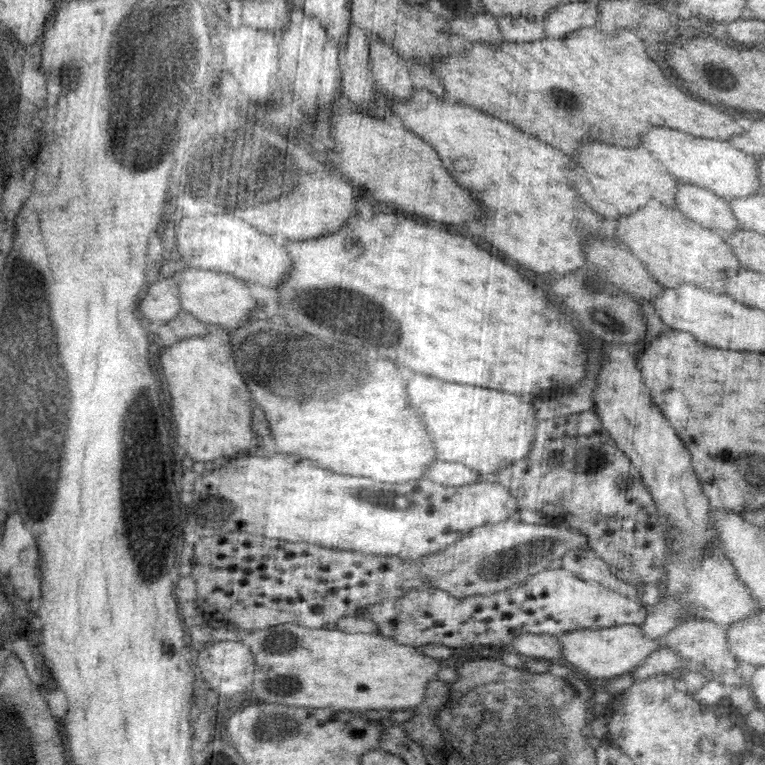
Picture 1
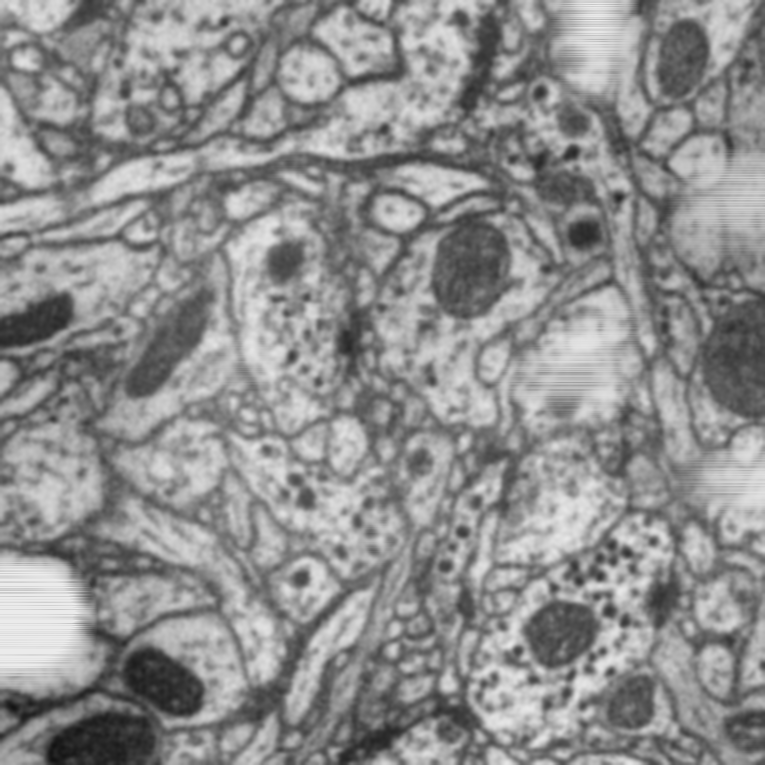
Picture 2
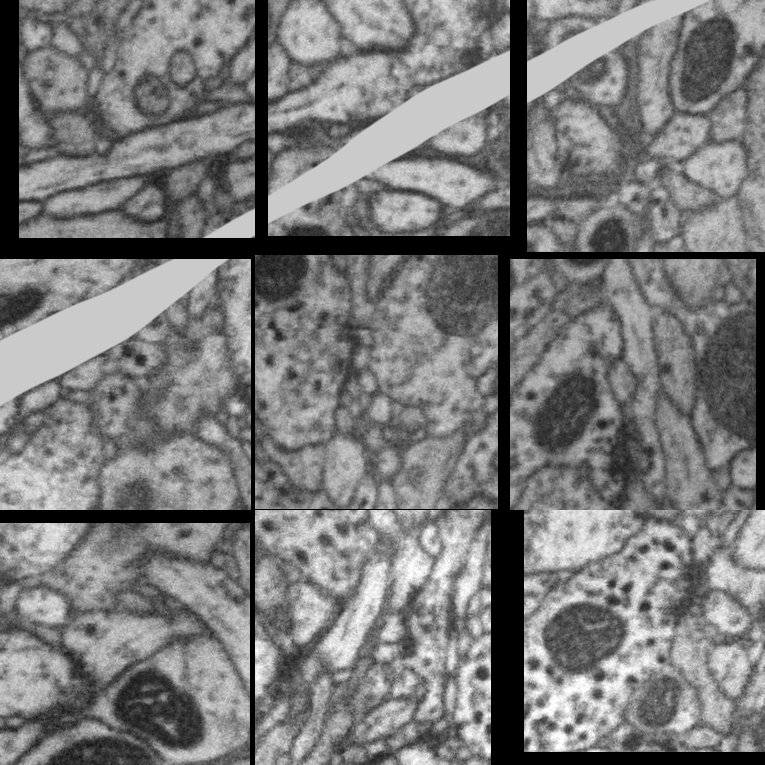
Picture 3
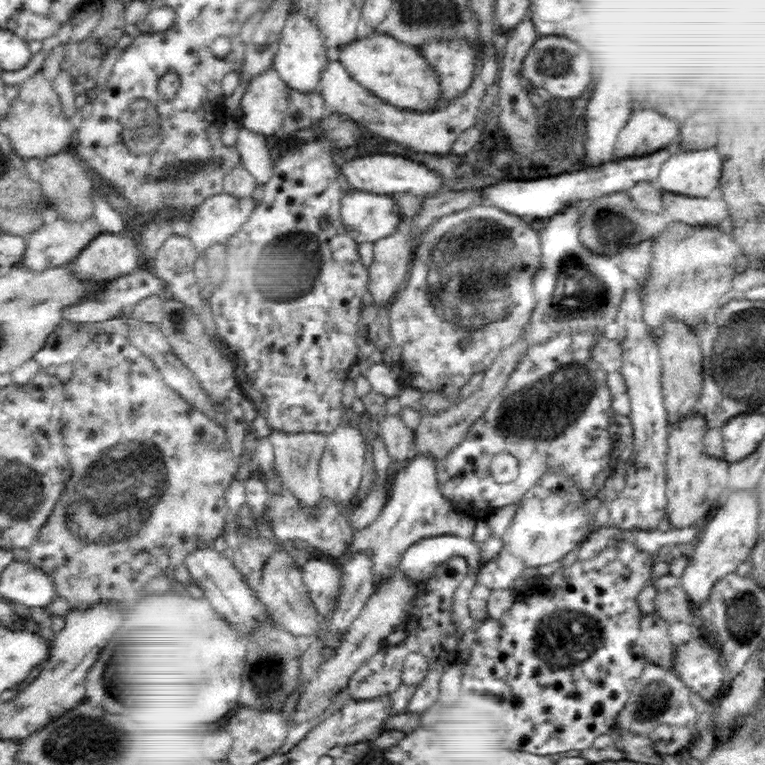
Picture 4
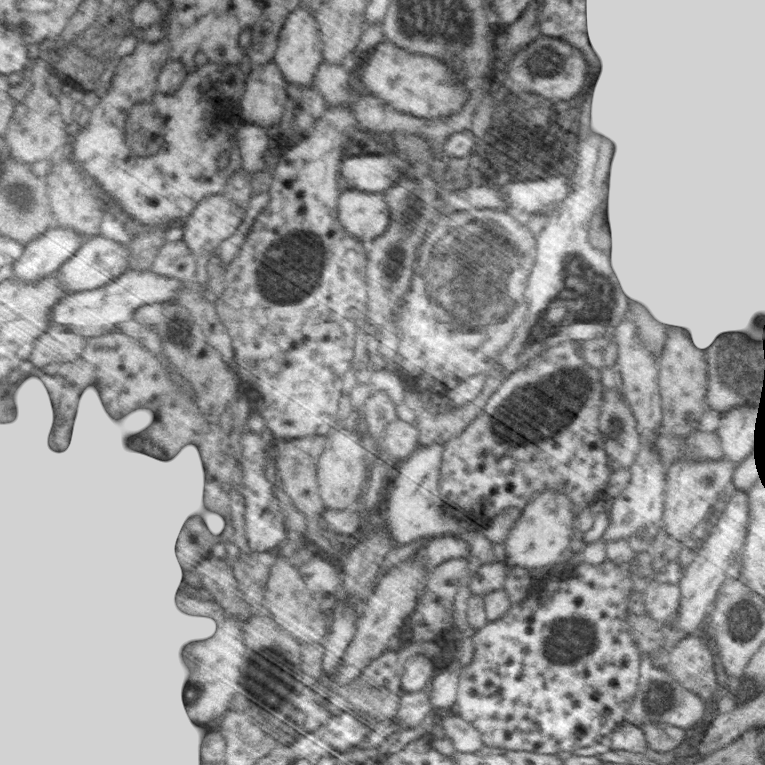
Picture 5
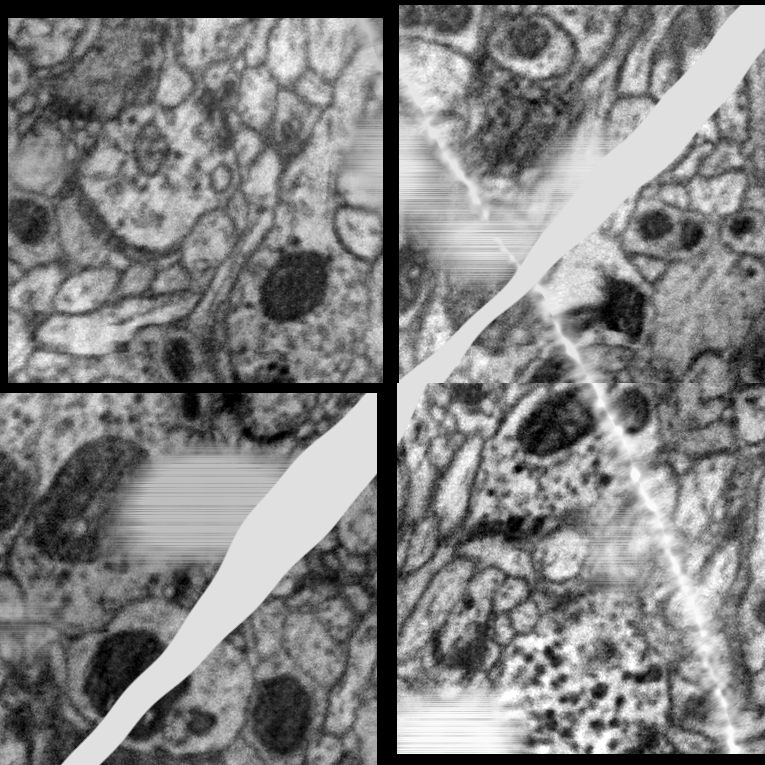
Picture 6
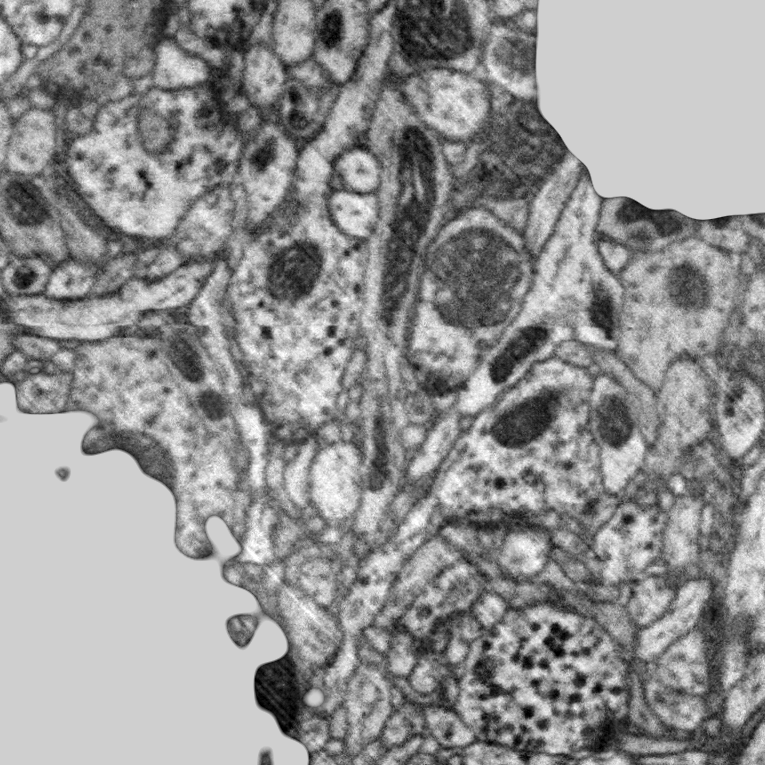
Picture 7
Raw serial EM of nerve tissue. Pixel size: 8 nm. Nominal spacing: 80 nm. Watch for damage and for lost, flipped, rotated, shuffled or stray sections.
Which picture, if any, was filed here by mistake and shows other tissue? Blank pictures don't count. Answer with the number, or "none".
1

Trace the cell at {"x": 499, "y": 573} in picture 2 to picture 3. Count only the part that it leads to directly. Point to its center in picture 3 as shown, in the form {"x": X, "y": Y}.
{"x": 540, "y": 584}

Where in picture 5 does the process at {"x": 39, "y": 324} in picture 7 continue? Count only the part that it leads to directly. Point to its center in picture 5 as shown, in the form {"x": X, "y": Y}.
{"x": 99, "y": 312}

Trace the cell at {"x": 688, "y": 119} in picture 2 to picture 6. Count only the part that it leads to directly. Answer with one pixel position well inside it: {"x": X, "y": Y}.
{"x": 629, "y": 118}

